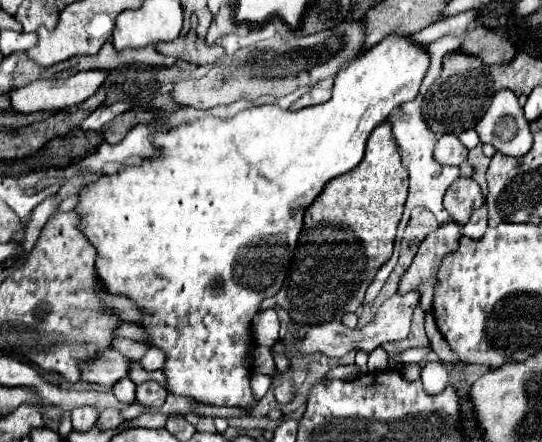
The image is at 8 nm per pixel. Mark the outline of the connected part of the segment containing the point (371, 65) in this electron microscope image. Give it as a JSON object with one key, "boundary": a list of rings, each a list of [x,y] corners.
{"boundary":[[[406,36],[384,38],[374,48],[356,56],[354,62],[350,62],[346,68],[342,68],[336,74],[334,94],[324,104],[308,106],[298,112],[278,108],[276,104],[266,104],[266,106],[246,108],[228,120],[204,116],[198,120],[182,122],[168,132],[156,132],[152,136],[152,144],[154,144],[156,152],[154,152],[154,156],[146,158],[142,164],[124,164],[118,172],[104,174],[102,178],[98,178],[90,184],[84,184],[78,190],[78,204],[76,204],[74,212],[80,216],[82,234],[96,248],[96,262],[94,262],[96,276],[102,280],[102,284],[106,286],[106,290],[110,294],[120,294],[120,296],[134,300],[134,304],[144,312],[144,318],[140,320],[140,324],[148,334],[148,344],[162,348],[162,352],[166,356],[162,372],[166,374],[166,390],[170,394],[190,396],[198,402],[212,404],[212,406],[248,406],[248,404],[252,404],[252,390],[250,390],[252,364],[250,362],[254,356],[256,342],[254,342],[254,336],[250,334],[250,322],[252,322],[254,314],[260,310],[262,300],[278,294],[278,290],[286,278],[294,248],[296,248],[300,232],[302,232],[306,208],[314,202],[314,198],[318,198],[318,194],[324,190],[324,186],[332,178],[338,178],[344,172],[348,172],[360,164],[360,160],[364,158],[364,146],[366,146],[370,132],[378,124],[382,124],[396,106],[400,106],[408,100],[414,100],[418,96],[420,82],[428,70],[428,64],[430,64],[428,54],[420,46],[410,42]]]}

